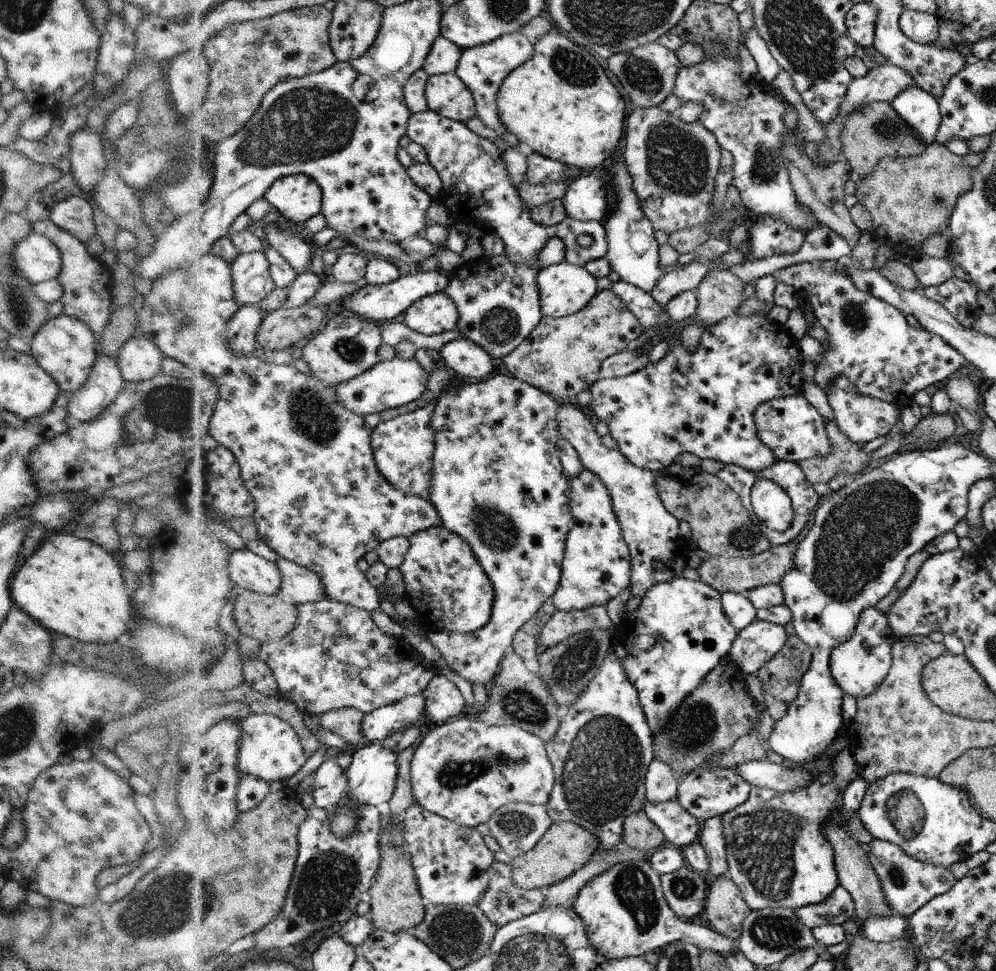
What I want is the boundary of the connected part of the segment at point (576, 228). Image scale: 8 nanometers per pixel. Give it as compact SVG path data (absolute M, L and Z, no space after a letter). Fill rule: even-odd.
M432 110L416 113L411 120L409 137L426 148L430 163L440 172L443 199L452 217L459 223L484 226L485 234L492 232L499 236L506 247L505 254L508 254L512 262L528 264L552 239L563 244L564 261L578 267L607 256L607 230L601 222L577 221L567 217L554 226L540 226L532 218L520 220L524 206L496 144L480 138L468 130L466 124L445 118ZM582 234L588 234L592 238L590 246L578 244L578 236Z

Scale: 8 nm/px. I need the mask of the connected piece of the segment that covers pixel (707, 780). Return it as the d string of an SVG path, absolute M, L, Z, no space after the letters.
M700 767L686 775L679 784L679 794L675 798L693 818L702 824L716 816L723 816L730 810L744 805L751 793L751 786L736 774L733 768L706 768Z

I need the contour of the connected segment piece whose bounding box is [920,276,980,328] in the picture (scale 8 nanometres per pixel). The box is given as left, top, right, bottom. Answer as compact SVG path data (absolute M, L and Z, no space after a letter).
M954 276L940 285L924 287L920 292L926 298L946 306L964 328L973 328L978 320L980 310L977 289L973 284Z

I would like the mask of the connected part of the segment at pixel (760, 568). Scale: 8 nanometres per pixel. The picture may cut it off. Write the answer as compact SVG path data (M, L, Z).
M790 542L779 546L771 545L770 550L760 552L760 554L749 555L748 557L731 557L730 555L712 555L708 560L704 560L696 571L700 577L700 583L714 587L720 594L724 592L743 593L766 584L779 584L783 581L787 572L794 566L795 554L798 544Z

